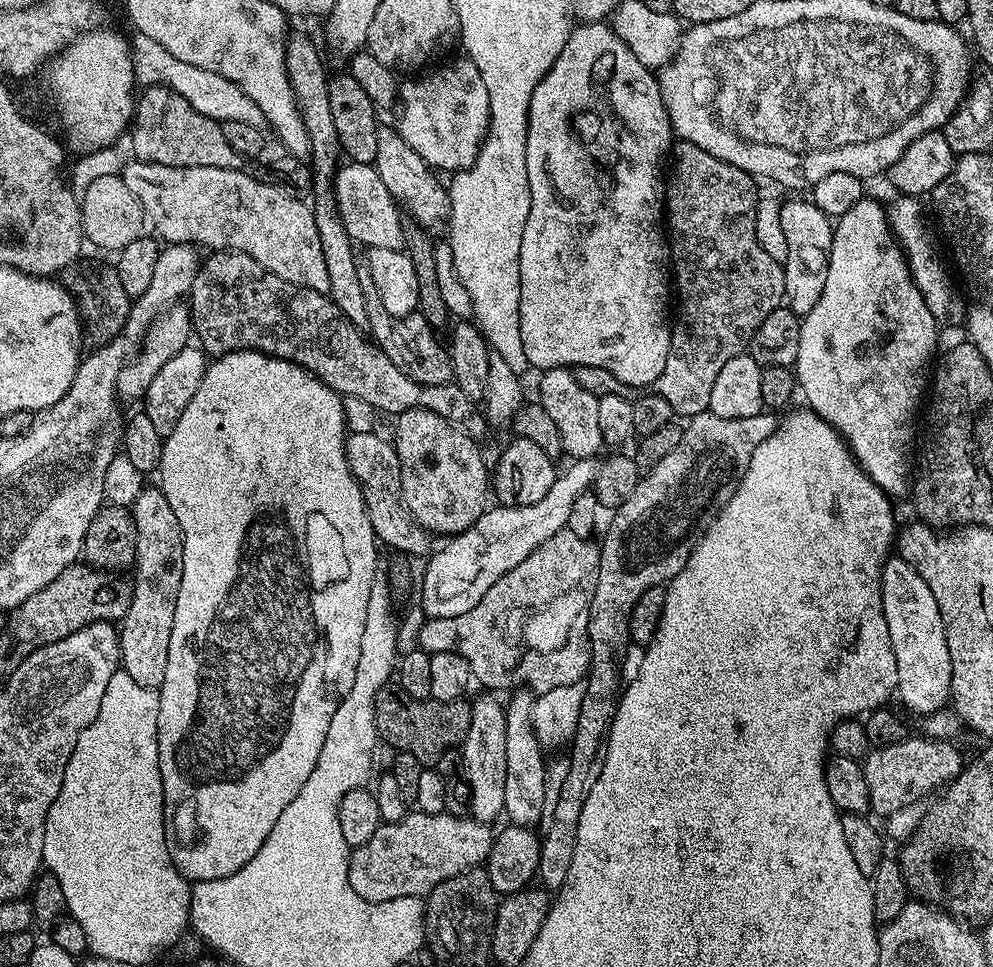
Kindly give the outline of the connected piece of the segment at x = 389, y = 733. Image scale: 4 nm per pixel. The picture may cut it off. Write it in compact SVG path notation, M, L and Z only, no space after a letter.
M381 690L376 694L376 734L383 743L385 740L386 743L393 744L396 752L414 754L421 766L435 765L442 754L459 749L463 745L470 719L470 704L467 699L461 698L454 702L438 702L431 698L415 700L399 690L388 691Z

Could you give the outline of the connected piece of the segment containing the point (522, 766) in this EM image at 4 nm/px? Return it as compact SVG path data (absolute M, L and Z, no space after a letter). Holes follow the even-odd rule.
M516 690L506 700L506 802L504 816L509 825L517 828L535 829L545 819L546 805L550 800L550 788L544 779L548 772L544 769L545 751L532 733L533 693ZM541 819L541 820L540 820ZM540 820L540 821L539 821ZM536 823L538 823L536 825Z

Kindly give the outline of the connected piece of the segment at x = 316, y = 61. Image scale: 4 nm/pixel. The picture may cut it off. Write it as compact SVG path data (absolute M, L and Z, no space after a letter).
M295 32L287 37L284 57L290 86L294 90L296 105L308 134L310 164L314 169L311 195L316 198L312 213L318 226L318 238L322 238L322 256L326 258L326 270L330 273L330 297L354 327L364 330L368 328L368 311L362 294L361 271L356 268L357 249L354 247L354 241L346 234L346 226L334 207L334 181L338 171L336 159L341 158L342 151L337 143L333 115L330 112L330 73L324 69L324 60L320 57L315 42L306 33Z

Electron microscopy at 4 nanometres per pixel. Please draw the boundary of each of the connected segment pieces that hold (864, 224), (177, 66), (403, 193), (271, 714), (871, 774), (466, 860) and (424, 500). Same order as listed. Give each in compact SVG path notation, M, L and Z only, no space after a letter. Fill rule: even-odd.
M865 198L859 200L846 214L842 214L835 221L832 230L832 249L830 250L830 266L826 270L826 286L822 286L822 298L810 309L803 313L800 322L800 337L798 338L798 358L794 365L796 382L799 391L804 392L808 399L807 407L831 424L837 432L843 436L848 447L852 449L853 456L856 457L864 473L880 487L883 492L887 492L889 497L907 497L910 492L910 480L908 476L908 448L912 435L916 432L916 407L921 404L926 396L926 389L930 384L930 368L934 355L937 351L936 334L938 331L938 318L926 306L918 286L912 281L912 272L908 268L908 258L904 255L904 249L900 247L897 239L892 234L892 226L888 223L888 212L876 200Z
M136 32L133 37L130 40L130 47L132 50L132 69L136 74L137 85L151 86L154 84L163 84L171 92L182 94L186 98L186 102L190 102L190 106L194 106L194 110L198 110L200 114L206 114L206 118L210 118L211 120L246 122L259 126L265 123L260 107L237 84L230 82L230 78L222 78L222 74L214 74L214 70L202 70L202 66L190 66L186 62L174 58L174 54L170 54L170 50L166 50L166 46L154 42L154 38L146 38L146 34Z
M379 125L376 136L377 156L374 167L386 188L390 190L397 203L410 212L421 227L445 221L449 212L447 187L438 180L439 175L412 148L406 146L399 131L392 125ZM438 177L438 178L437 178Z
M254 351L230 352L215 357L204 371L194 398L190 398L186 410L182 410L182 418L178 418L170 435L164 437L158 486L166 494L174 518L178 518L180 532L184 535L184 549L174 630L170 630L166 678L158 690L158 762L164 791L164 833L168 853L176 869L189 882L232 876L262 850L262 842L266 842L270 830L274 830L274 822L278 822L282 810L298 798L298 790L302 790L306 778L314 774L330 718L350 686L354 686L358 654L362 654L362 634L366 630L366 606L370 606L370 586L374 586L374 578L378 575L378 541L370 526L360 483L354 478L344 453L345 439L344 409L337 393L298 365Z
M915 736L894 746L873 747L862 761L866 786L870 790L870 808L881 818L905 808L907 804L923 801L923 796L935 788L943 789L966 767L966 756L955 748L952 740Z
M409 811L398 822L381 823L374 838L351 849L348 858L348 881L363 900L385 904L398 898L427 897L442 882L459 872L483 865L492 849L493 829L468 816L450 816L447 812L426 814Z
M407 409L397 415L394 422L402 494L410 515L425 532L436 538L451 538L474 526L474 522L478 522L478 518L482 518L482 514L490 507L490 469L484 464L481 445L476 445L477 441L463 427L452 424L429 409Z

